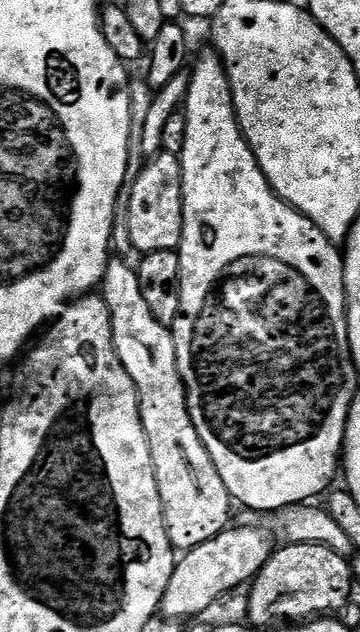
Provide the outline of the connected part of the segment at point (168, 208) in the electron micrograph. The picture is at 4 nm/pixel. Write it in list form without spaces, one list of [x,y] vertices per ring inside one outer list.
[[[160,151],[146,160],[137,177],[137,181],[129,188],[129,233],[126,238],[139,253],[148,255],[158,251],[174,251],[183,236],[183,165],[180,156]]]

